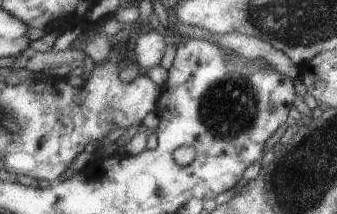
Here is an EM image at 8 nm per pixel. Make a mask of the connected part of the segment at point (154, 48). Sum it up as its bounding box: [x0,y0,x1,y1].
[135,27,168,72]

